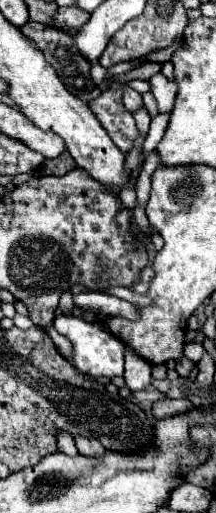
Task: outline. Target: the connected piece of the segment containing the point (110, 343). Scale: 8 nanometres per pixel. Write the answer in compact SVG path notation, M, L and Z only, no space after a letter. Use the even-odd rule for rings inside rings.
M56 315L54 327L60 335L64 335L72 343L72 353L66 357L78 371L90 377L118 377L124 371L124 345L102 325L88 323L78 315Z

